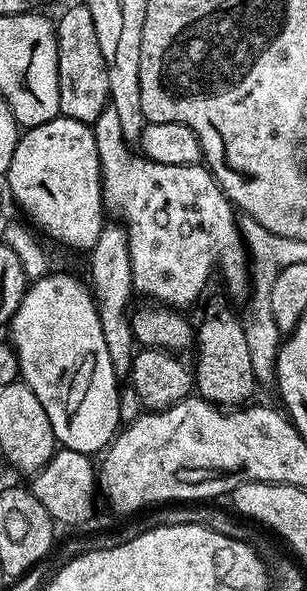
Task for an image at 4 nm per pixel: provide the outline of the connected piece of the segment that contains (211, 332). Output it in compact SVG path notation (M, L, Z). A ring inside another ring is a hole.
M214 299L206 307L207 319L196 327L196 391L210 403L238 409L249 404L254 395L256 380L252 369L252 357L248 354L248 337L244 337L244 323L234 316L234 311L226 303Z

